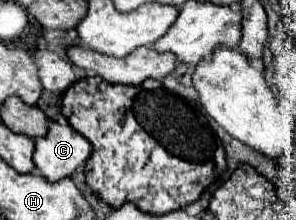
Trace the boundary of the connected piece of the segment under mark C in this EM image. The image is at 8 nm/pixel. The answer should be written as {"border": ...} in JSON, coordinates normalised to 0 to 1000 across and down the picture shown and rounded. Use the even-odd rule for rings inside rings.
{"border":[[[166,555],[166,609],[118,636],[118,764],[172,827],[240,800],[301,709],[301,636],[233,564]]]}

